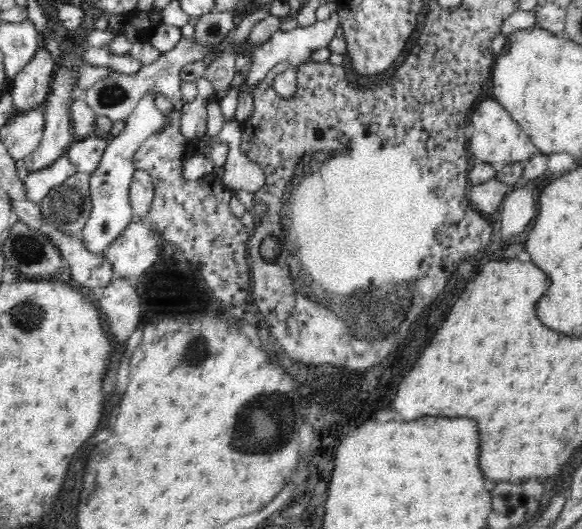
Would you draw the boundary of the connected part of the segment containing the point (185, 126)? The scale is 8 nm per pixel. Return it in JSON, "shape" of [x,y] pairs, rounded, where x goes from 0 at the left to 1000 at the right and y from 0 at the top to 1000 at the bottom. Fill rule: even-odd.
{"shape":[[[352,147],[338,151],[338,181],[335,189],[316,195],[308,206],[311,216],[308,248],[314,259],[328,267],[349,267],[356,250],[356,206],[352,204],[354,185],[366,176],[369,168],[366,159]]]}

